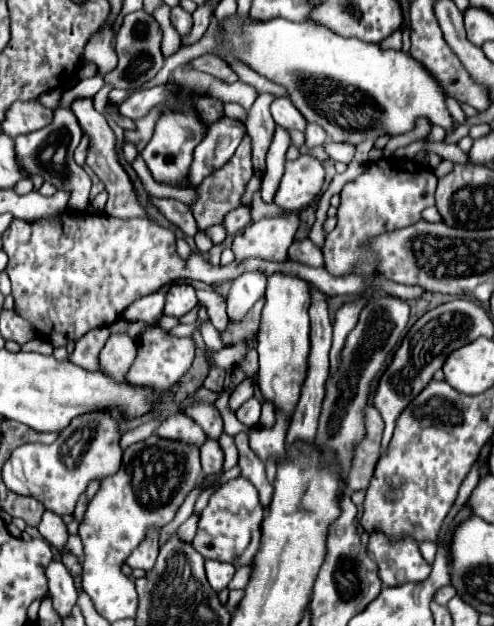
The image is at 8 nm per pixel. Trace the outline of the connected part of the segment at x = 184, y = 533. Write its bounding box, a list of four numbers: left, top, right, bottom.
[178,514,200,542]

